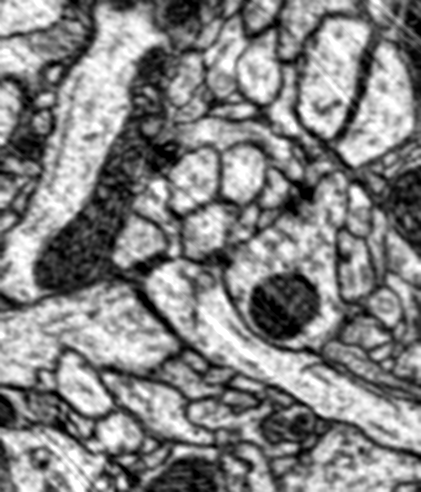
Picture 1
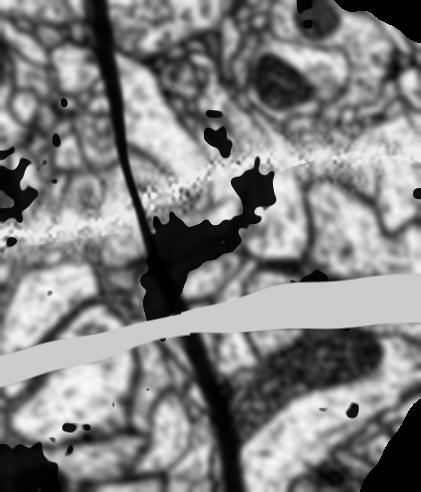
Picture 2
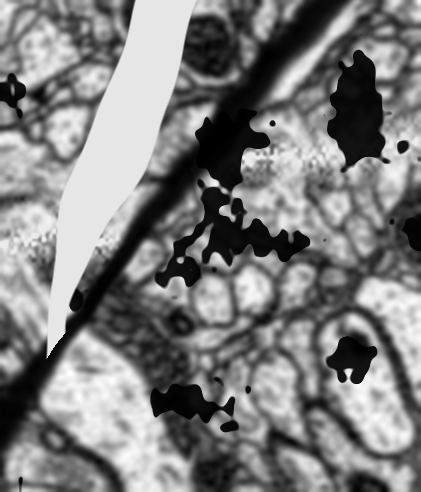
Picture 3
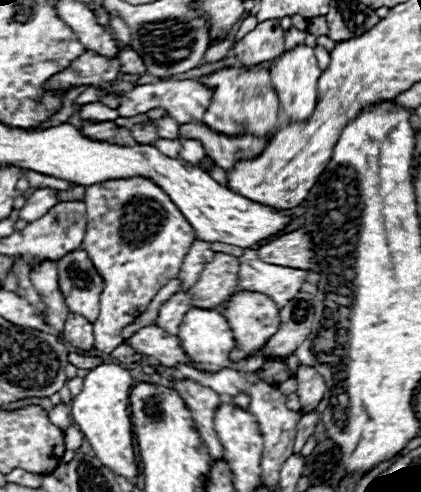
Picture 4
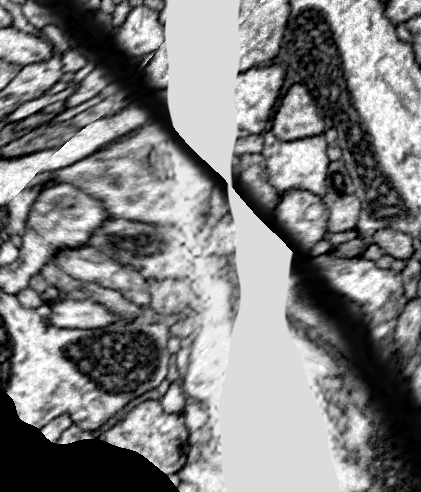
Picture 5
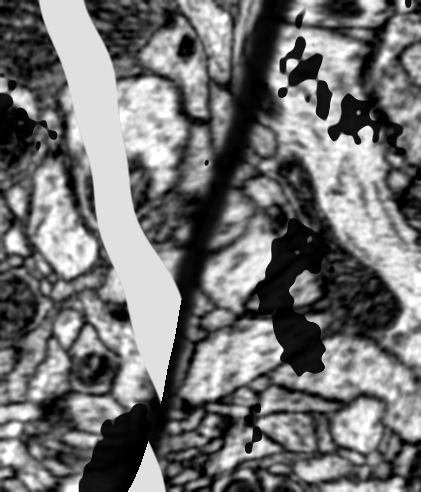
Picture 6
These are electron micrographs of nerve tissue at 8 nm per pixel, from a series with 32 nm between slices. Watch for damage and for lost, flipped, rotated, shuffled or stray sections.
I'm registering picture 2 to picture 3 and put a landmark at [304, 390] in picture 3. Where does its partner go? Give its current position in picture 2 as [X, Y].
[144, 432]

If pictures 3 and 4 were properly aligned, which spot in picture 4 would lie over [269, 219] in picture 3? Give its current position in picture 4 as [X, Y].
[144, 282]

